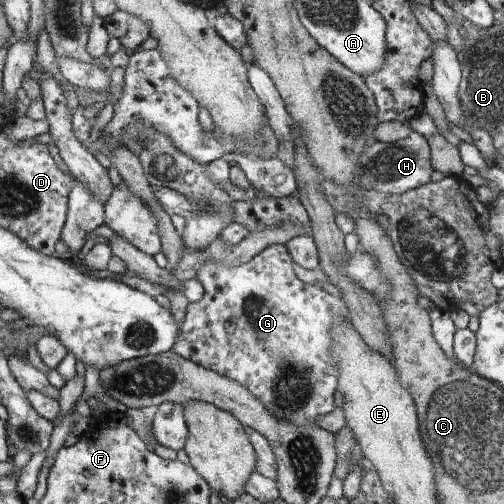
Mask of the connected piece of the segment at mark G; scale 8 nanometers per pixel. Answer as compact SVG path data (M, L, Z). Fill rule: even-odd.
M283 243L267 247L261 254L252 258L248 263L242 265L234 265L229 259L225 262L202 262L201 266L197 268L197 280L204 288L204 295L202 299L189 303L187 314L185 314L185 322L181 324L181 332L177 342L173 344L172 351L179 353L185 359L191 359L197 364L203 365L205 368L218 372L220 375L226 375L231 380L243 384L247 387L263 404L272 412L272 415L277 415L279 418L290 420L292 423L298 425L308 425L313 423L317 425L314 420L325 413L329 414L335 410L335 392L338 390L339 369L336 361L332 356L330 348L332 347L332 326L339 319L350 320L348 306L346 302L335 296L331 296L329 292L321 289L318 285L312 285L302 282L297 278L297 272L293 268L294 258L289 252L289 247Z

